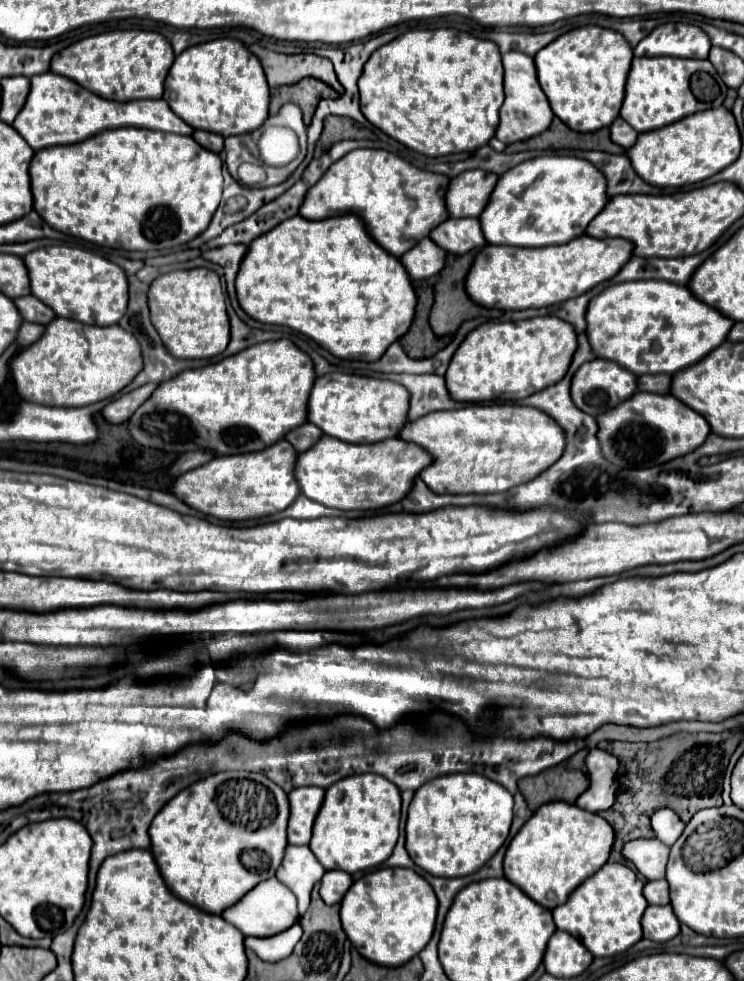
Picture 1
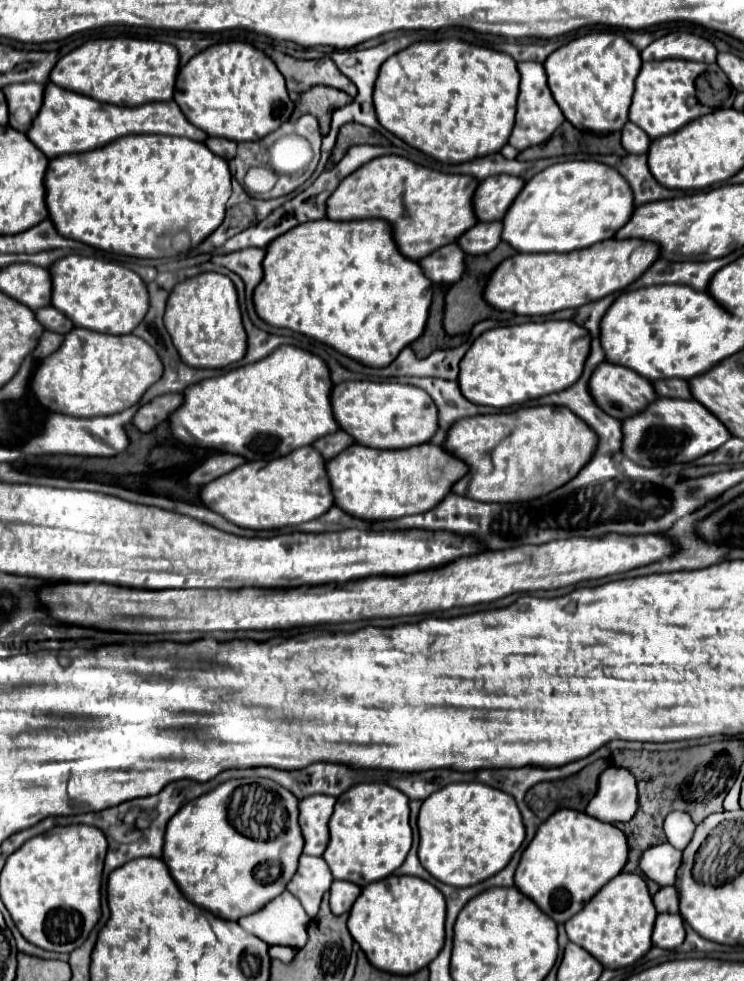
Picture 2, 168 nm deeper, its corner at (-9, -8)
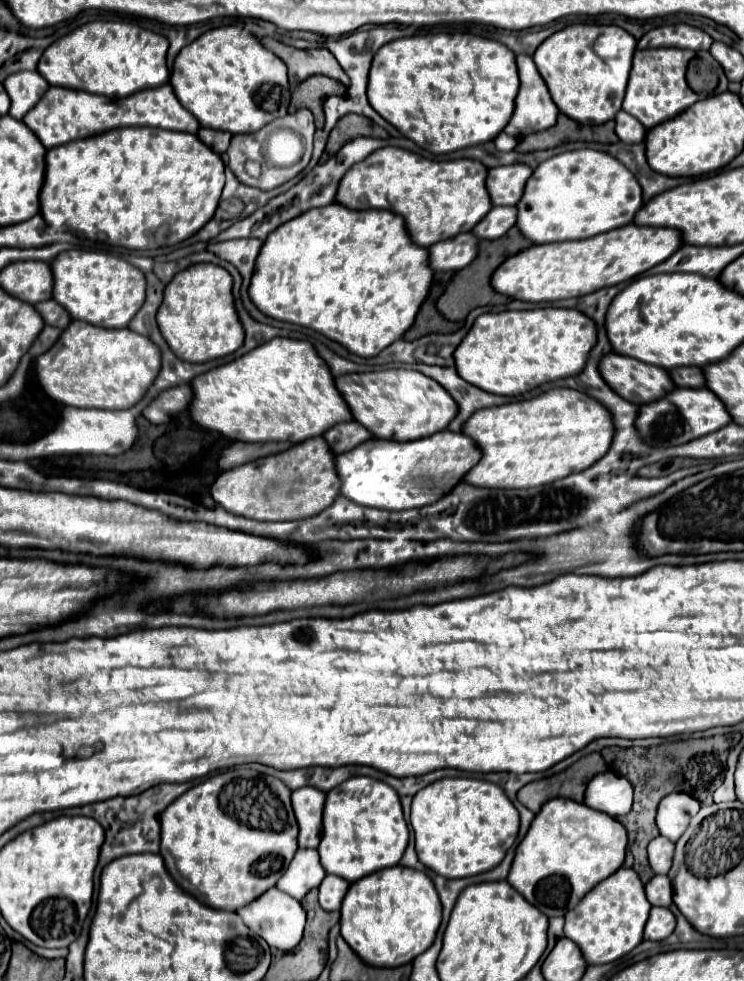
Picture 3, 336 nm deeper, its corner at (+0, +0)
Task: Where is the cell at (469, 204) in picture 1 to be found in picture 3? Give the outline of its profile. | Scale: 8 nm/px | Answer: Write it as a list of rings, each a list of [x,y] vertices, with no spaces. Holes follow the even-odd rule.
[[[526,164],[496,166],[488,170],[486,188],[492,206],[516,206],[520,194],[524,192],[524,182],[530,178],[532,168]]]

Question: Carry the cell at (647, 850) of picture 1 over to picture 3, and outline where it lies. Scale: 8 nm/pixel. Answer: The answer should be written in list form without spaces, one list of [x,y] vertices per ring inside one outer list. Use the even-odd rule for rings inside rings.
[[[658,836],[648,844],[648,860],[654,874],[668,874],[672,866],[672,854],[674,854],[674,844],[664,836]]]

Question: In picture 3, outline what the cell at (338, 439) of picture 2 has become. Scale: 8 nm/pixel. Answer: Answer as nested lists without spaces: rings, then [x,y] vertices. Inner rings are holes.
[[[354,420],[352,422],[336,424],[330,430],[326,430],[322,436],[324,436],[324,440],[328,442],[328,446],[330,446],[330,450],[334,454],[348,452],[354,446],[358,446],[358,444],[366,442],[368,438],[372,438],[370,432],[364,426],[360,426],[358,422],[354,422]]]

